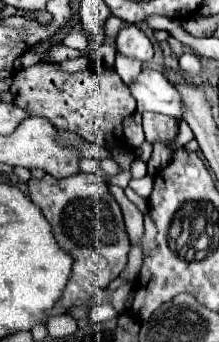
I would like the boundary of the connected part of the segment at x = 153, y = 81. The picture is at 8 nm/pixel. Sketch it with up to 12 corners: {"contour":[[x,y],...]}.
{"contour":[[142,68],[128,90],[140,112],[182,116],[178,92]]}

